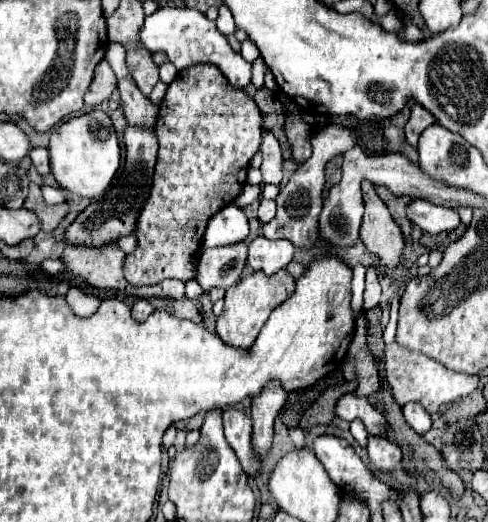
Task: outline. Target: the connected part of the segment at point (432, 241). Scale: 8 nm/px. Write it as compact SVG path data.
M460 223L458 225L458 229L454 229L454 231L450 231L450 233L440 233L440 235L422 235L420 237L420 245L424 245L426 249L438 249L438 251L444 251L452 241L456 241L462 233L466 231L466 225L464 223Z

